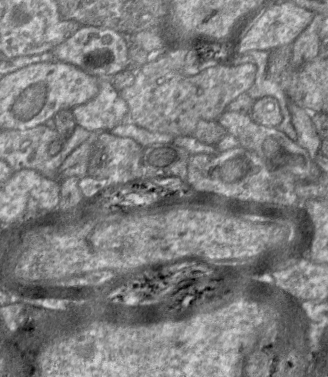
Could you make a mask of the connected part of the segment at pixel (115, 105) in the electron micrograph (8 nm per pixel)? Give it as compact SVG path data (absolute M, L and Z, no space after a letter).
M109 78L99 79L99 92L88 102L72 108L77 125L91 133L110 131L125 121L129 111L127 102L120 96Z

